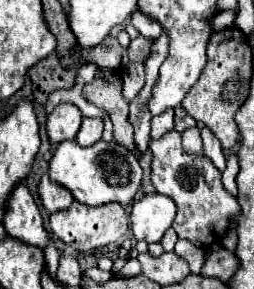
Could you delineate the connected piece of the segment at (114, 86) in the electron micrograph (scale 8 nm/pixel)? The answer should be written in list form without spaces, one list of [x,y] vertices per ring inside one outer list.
[[[98,69],[98,71],[96,71],[96,79],[84,87],[84,97],[86,97],[90,103],[94,103],[96,107],[106,109],[106,111],[110,113],[110,119],[112,119],[112,123],[114,123],[116,143],[124,145],[126,149],[130,149],[130,151],[134,151],[138,157],[142,157],[142,153],[138,153],[138,151],[134,149],[132,125],[130,125],[130,121],[128,121],[128,103],[126,103],[124,97],[122,97],[122,79],[120,79],[120,73],[116,73],[116,71],[106,71],[106,69]]]

